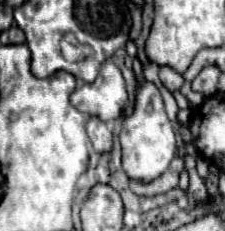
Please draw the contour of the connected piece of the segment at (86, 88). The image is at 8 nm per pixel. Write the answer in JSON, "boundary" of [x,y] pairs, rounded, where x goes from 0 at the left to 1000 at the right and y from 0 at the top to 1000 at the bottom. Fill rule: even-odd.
{"boundary":[[[467,260],[440,329],[413,355],[360,355],[307,433],[351,485],[422,494],[458,511],[458,528],[529,511],[564,459],[564,390],[538,303],[502,260]]]}

